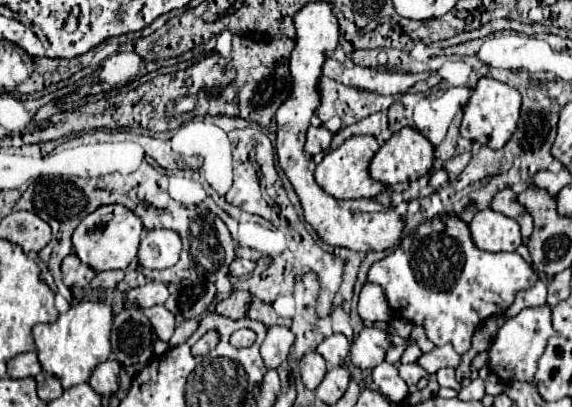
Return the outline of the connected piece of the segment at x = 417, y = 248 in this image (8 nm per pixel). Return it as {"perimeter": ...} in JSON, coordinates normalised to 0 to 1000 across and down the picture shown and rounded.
{"perimeter":[[[774,526],[774,536],[750,536],[733,550],[722,575],[708,580],[698,604],[670,639],[656,644],[642,668],[642,693],[663,698],[691,776],[743,806],[747,830],[760,850],[792,845],[802,870],[823,855],[830,806],[862,771],[879,771],[900,737],[904,717],[925,713],[942,688],[939,668],[904,619],[848,619],[823,590],[820,555],[799,526]]]}

